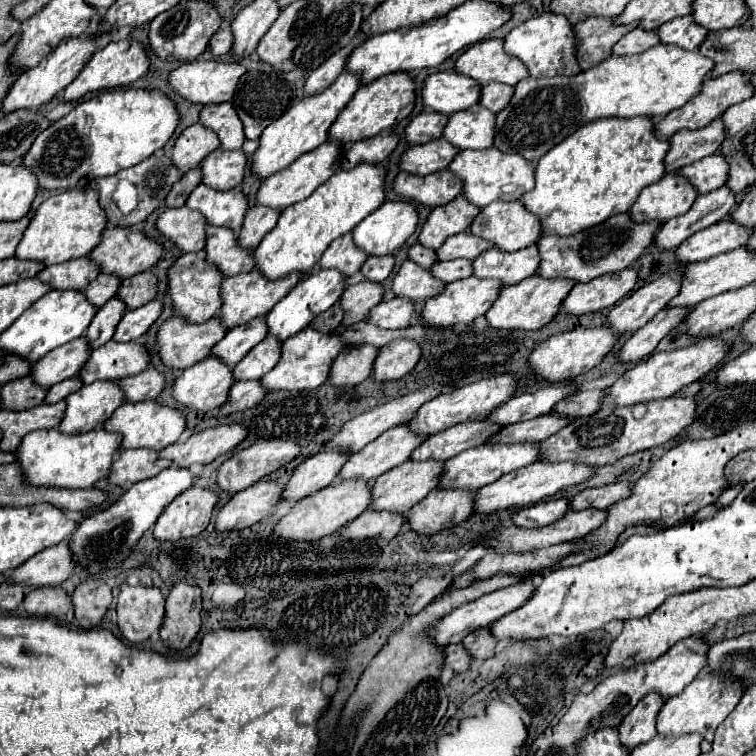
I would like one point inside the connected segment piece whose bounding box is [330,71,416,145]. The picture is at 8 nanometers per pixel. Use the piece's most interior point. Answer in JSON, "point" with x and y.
{"point":[379,106]}

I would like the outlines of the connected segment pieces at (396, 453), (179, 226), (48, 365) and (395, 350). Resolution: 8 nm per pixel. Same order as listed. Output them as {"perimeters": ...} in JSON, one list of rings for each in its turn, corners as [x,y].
{"perimeters":[[[[398,425],[382,433],[358,453],[350,455],[340,471],[340,479],[362,477],[366,481],[374,481],[378,475],[408,461],[412,451],[418,449],[418,445],[426,441],[426,437],[428,435],[414,435],[406,425]]],[[[188,207],[178,209],[166,209],[158,221],[156,227],[172,239],[182,253],[188,251],[200,251],[206,247],[206,219]]],[[[82,335],[62,347],[56,347],[54,351],[50,351],[50,355],[34,363],[34,369],[30,375],[42,387],[52,387],[64,379],[78,375],[78,371],[82,369],[82,363],[90,359],[90,353],[92,353],[90,341]]],[[[394,339],[392,343],[380,349],[380,355],[374,363],[374,379],[400,379],[416,367],[420,357],[422,347],[414,339]]]]}

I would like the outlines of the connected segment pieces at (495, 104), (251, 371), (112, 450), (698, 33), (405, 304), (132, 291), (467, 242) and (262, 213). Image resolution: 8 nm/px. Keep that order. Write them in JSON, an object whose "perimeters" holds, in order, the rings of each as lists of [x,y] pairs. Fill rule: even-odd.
{"perimeters":[[[[490,83],[482,89],[480,103],[492,113],[498,113],[502,107],[506,107],[506,103],[510,103],[510,95],[514,95],[514,87],[504,83]]],[[[268,335],[234,367],[236,381],[262,379],[262,375],[266,375],[278,363],[280,351],[282,351],[282,341],[274,339],[274,335]]],[[[38,429],[24,437],[22,445],[16,449],[16,455],[26,481],[36,487],[88,489],[108,475],[120,441],[122,435],[114,435],[106,429],[94,429],[82,435],[66,435],[58,429]]],[[[688,15],[688,17],[678,17],[674,21],[664,23],[658,29],[658,35],[660,35],[662,43],[670,43],[670,45],[694,51],[704,43],[708,29],[694,23],[694,17]]],[[[394,297],[390,301],[382,301],[380,305],[376,305],[370,311],[368,321],[372,321],[382,329],[404,329],[410,325],[412,315],[414,315],[414,301]]],[[[144,271],[130,279],[124,279],[118,289],[118,297],[128,305],[128,309],[142,307],[144,303],[152,301],[156,293],[158,293],[158,277],[152,271]]],[[[458,233],[450,239],[446,239],[446,243],[436,251],[438,253],[438,261],[450,261],[450,259],[476,259],[480,253],[484,253],[486,249],[494,247],[494,243],[476,237],[472,233]]],[[[258,205],[248,209],[244,225],[238,233],[238,243],[242,247],[256,247],[262,241],[262,237],[274,229],[280,213],[282,211],[270,211],[270,207],[258,207]]]]}

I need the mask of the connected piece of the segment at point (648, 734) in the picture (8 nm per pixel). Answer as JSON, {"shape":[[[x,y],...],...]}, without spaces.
{"shape":[[[646,695],[646,699],[642,699],[632,711],[630,715],[626,715],[626,719],[620,723],[620,741],[634,749],[646,741],[650,741],[656,735],[656,715],[658,709],[662,709],[662,703],[666,703],[666,699],[662,699],[662,695]]]}

